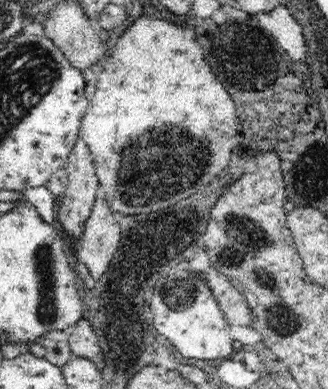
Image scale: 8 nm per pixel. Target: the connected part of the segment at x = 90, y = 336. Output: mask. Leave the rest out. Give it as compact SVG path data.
M80 319L68 329L68 336L72 358L86 358L94 363L99 371L104 368L104 360L102 360L102 352L100 352L96 335L84 319Z

